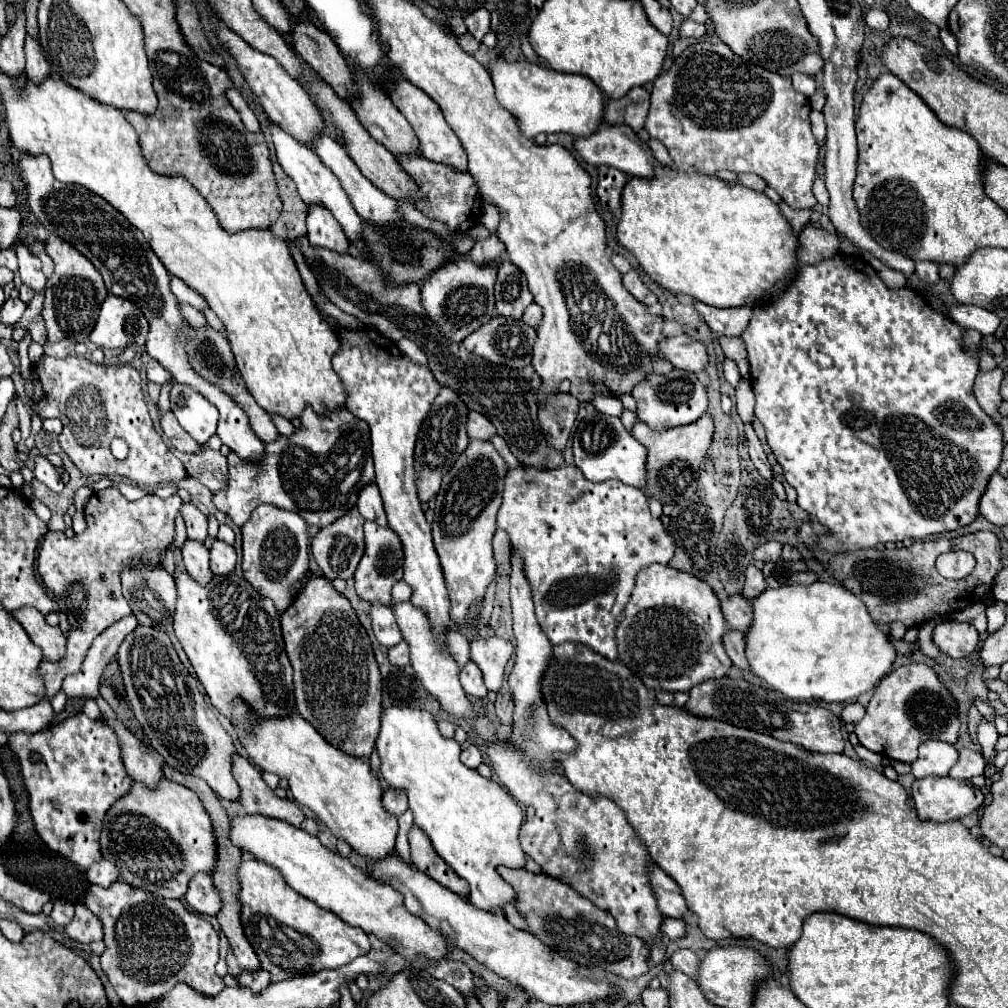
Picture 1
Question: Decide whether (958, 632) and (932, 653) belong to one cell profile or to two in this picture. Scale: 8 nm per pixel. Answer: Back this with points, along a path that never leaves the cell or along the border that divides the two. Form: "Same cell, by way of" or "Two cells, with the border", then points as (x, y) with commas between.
Two cells, with the border (941, 620), (938, 622), (938, 625), (935, 625), (935, 629), (933, 629), (933, 641), (935, 642), (935, 645), (937, 645), (939, 651), (941, 652)

